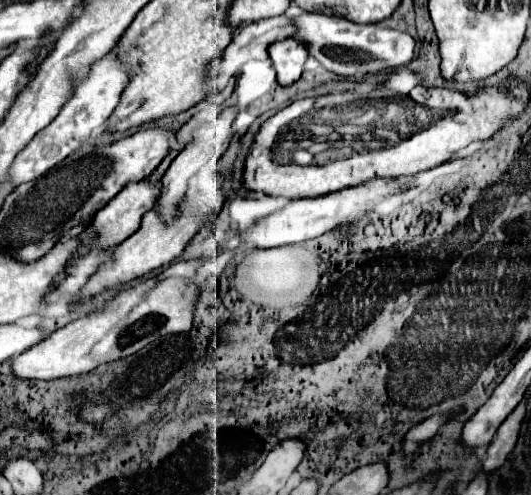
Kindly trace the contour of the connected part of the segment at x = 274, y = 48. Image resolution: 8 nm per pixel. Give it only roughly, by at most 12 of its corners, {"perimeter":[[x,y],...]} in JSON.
{"perimeter":[[293,37],[267,47],[279,85],[293,85],[309,53]]}

